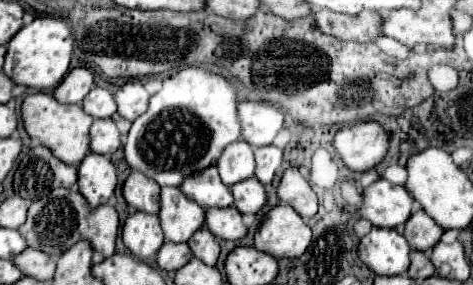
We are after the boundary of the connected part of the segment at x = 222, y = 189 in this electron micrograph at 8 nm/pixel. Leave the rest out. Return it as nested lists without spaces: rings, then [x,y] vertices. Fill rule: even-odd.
[[[209,166],[199,174],[187,176],[179,188],[187,198],[195,200],[201,208],[213,208],[213,206],[227,208],[233,204],[231,188],[221,182],[217,166]]]

